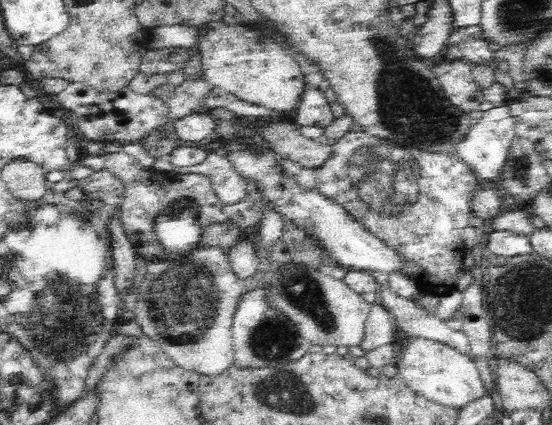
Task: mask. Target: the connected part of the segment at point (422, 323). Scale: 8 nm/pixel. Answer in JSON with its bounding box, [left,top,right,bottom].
[371,271,470,355]

